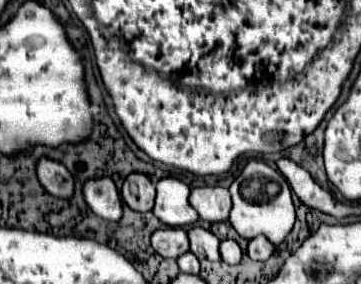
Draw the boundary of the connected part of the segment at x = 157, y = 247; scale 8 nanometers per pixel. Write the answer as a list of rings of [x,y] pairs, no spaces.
[[[158,229],[150,237],[152,247],[164,259],[178,259],[188,251],[188,235],[184,229]]]

